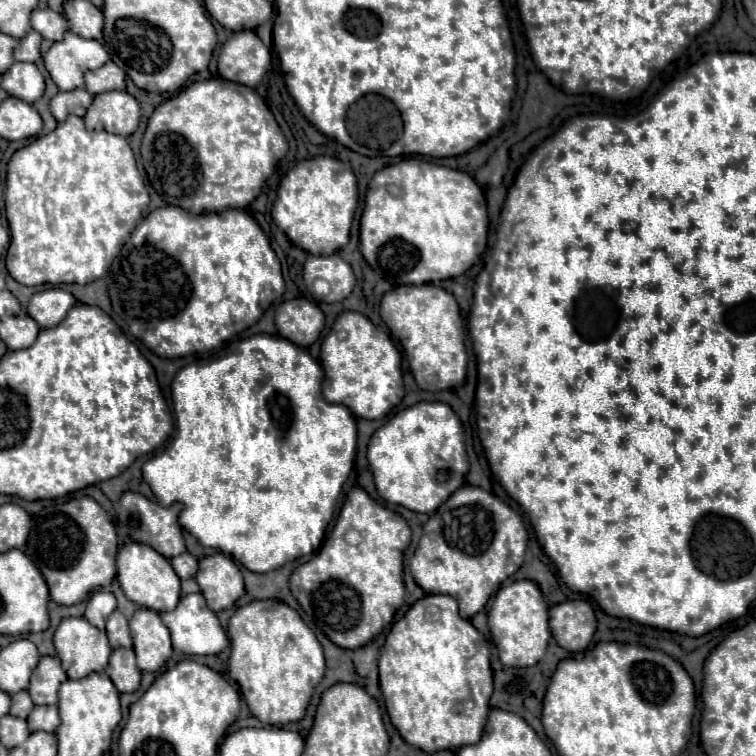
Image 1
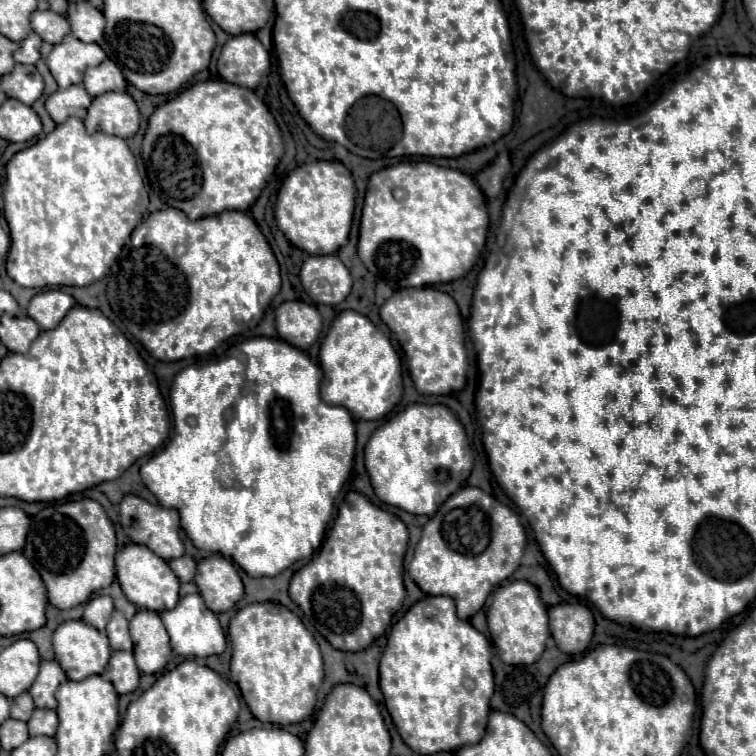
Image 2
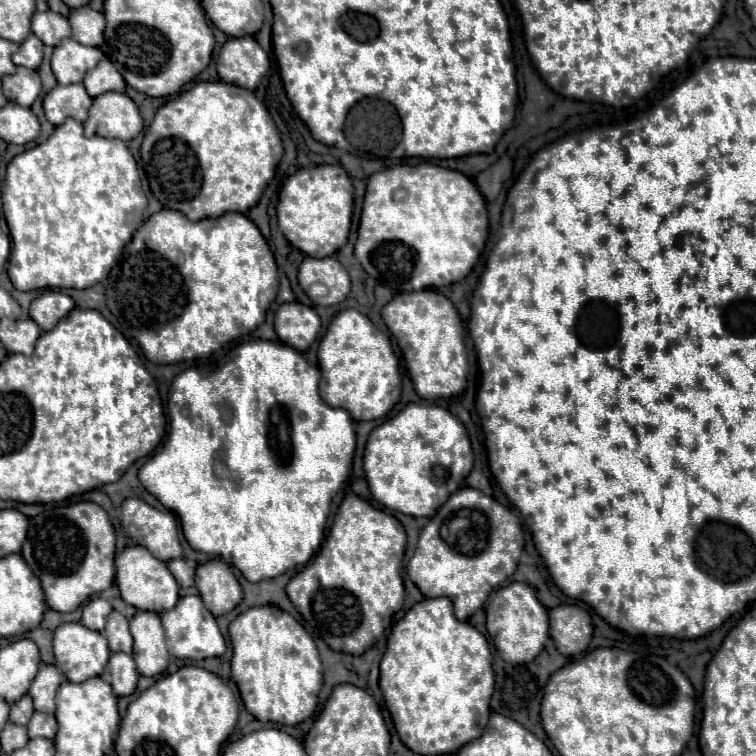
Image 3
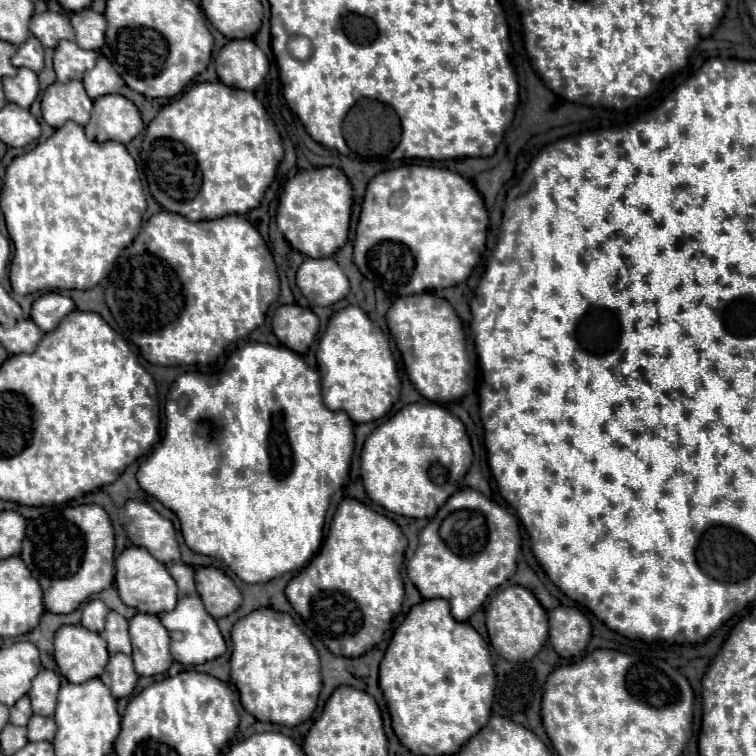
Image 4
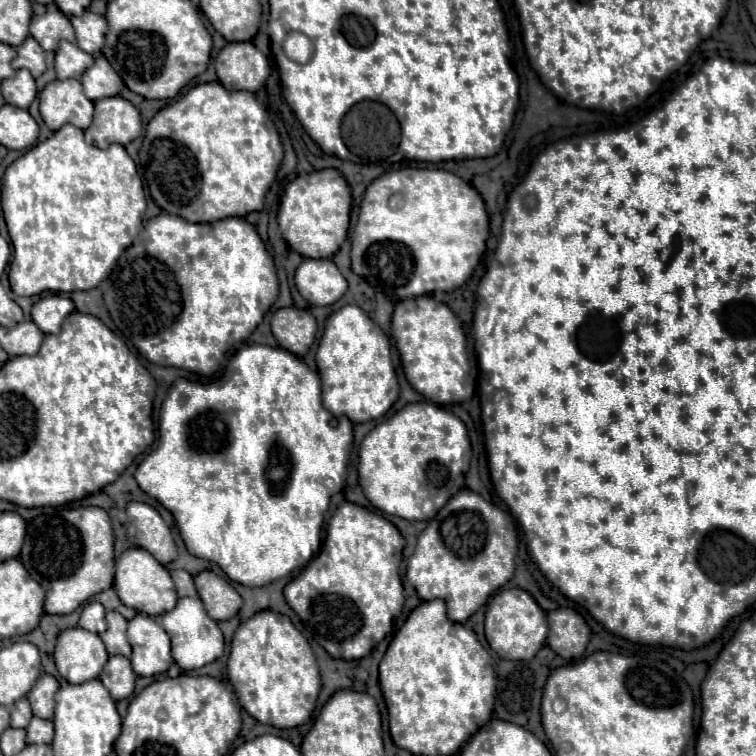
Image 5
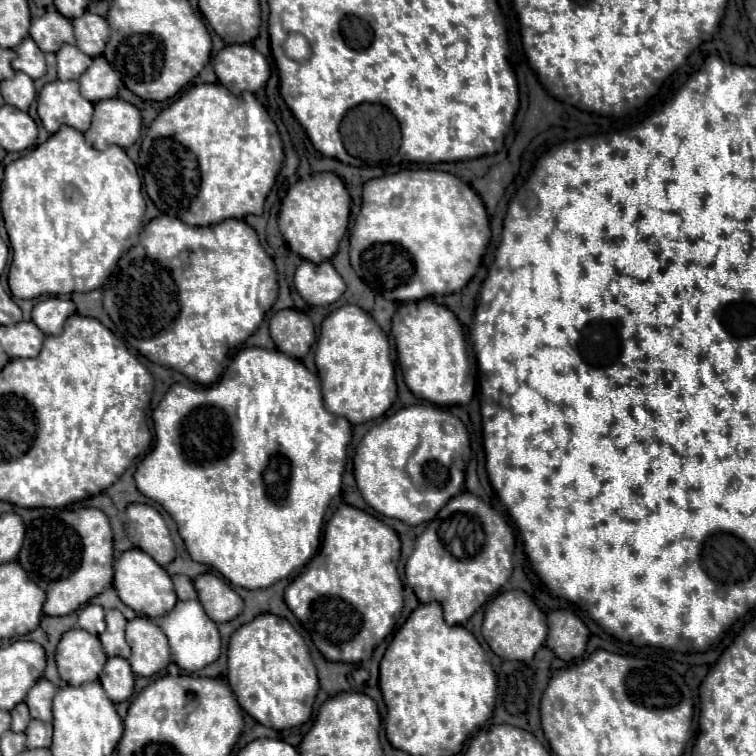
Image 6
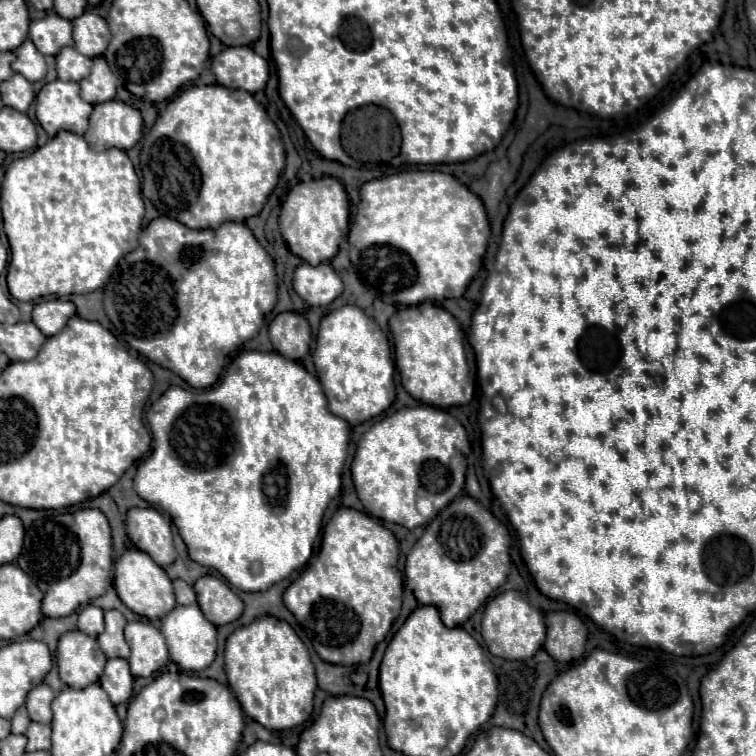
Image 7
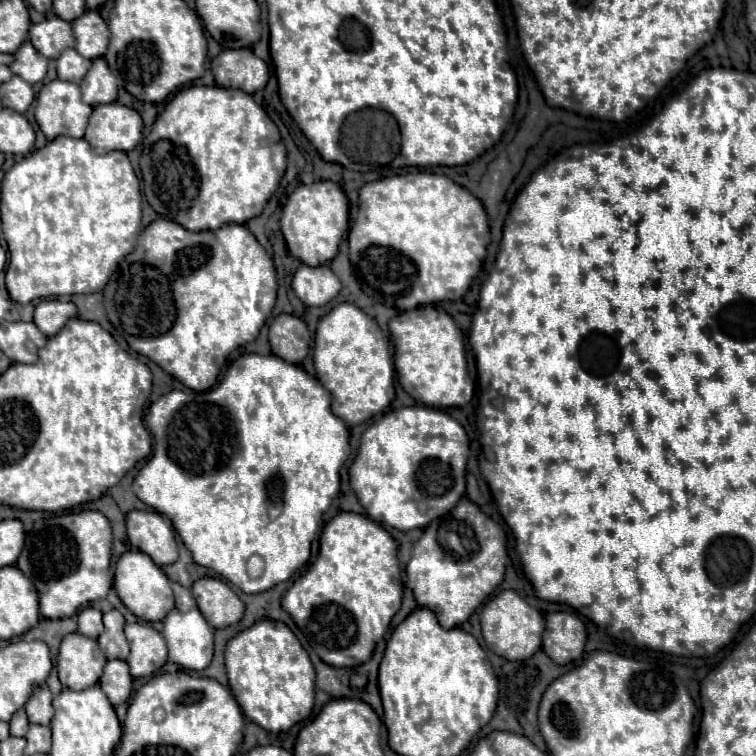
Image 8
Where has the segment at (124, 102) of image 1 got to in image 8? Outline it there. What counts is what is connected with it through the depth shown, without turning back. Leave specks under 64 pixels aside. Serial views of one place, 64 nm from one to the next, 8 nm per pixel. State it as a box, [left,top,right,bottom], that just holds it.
[84,102,142,152]

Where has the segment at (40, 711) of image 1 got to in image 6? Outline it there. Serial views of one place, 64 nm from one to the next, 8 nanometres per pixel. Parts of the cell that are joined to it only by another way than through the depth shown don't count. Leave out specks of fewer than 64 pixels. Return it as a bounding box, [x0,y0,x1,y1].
[26,720,52,748]

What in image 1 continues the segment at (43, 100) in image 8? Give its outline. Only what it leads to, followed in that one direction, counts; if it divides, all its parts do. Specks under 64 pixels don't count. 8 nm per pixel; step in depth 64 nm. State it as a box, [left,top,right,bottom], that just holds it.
[50,88,92,122]

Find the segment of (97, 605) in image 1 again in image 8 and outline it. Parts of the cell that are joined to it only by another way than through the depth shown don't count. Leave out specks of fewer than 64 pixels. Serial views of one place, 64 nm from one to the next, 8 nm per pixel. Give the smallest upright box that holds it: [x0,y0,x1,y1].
[78,606,104,638]

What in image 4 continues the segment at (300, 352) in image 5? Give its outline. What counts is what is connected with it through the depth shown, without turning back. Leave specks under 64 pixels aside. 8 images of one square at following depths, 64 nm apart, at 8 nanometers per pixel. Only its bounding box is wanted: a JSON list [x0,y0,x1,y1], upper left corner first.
[272,304,318,354]

